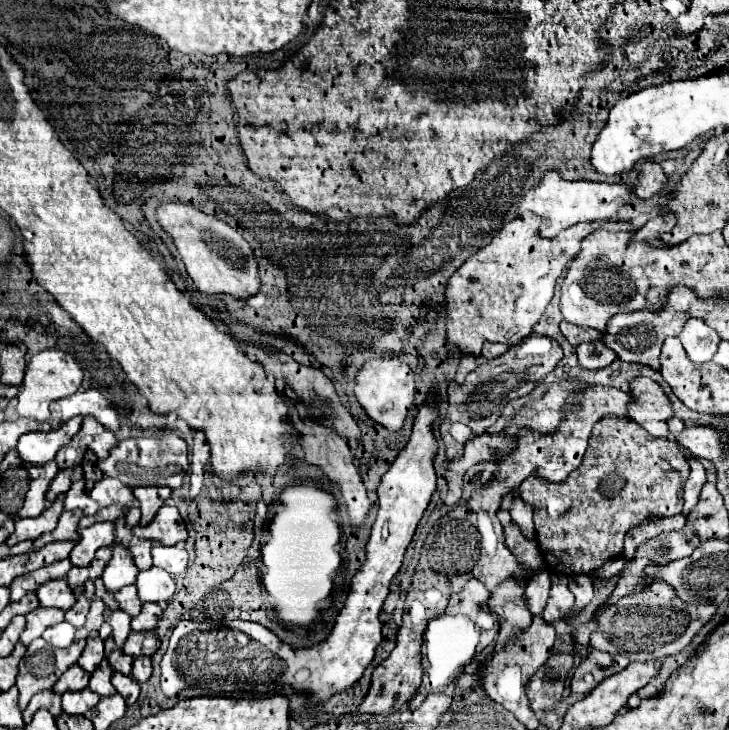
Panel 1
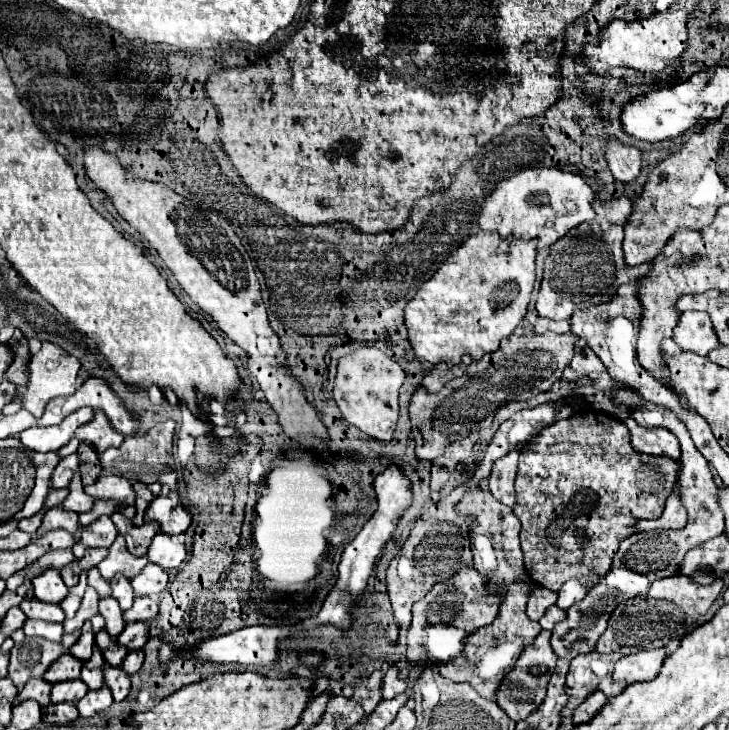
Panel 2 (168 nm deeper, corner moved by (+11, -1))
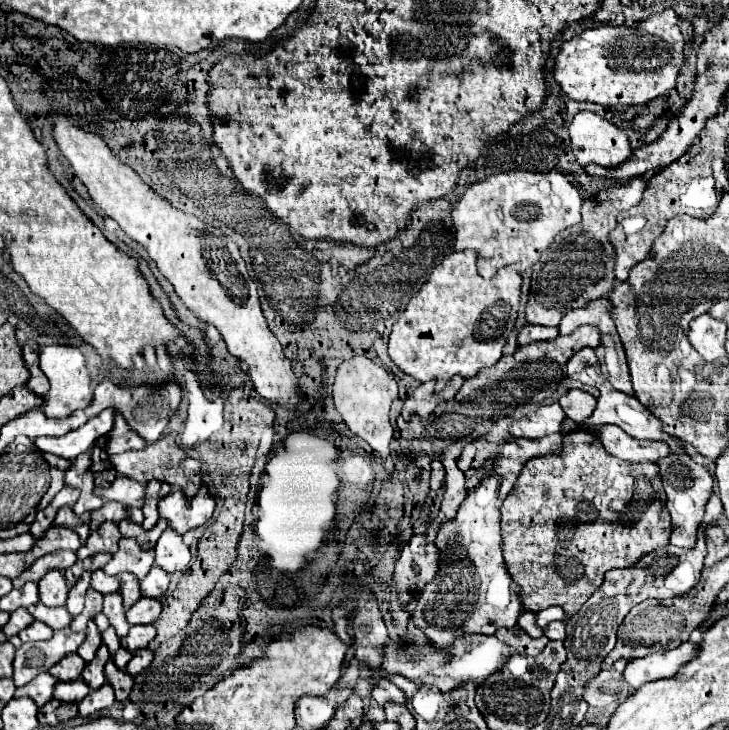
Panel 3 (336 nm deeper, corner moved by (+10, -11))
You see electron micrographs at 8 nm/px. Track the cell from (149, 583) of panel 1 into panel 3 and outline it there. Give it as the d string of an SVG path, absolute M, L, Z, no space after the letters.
M154 565L154 567L150 569L150 573L140 581L142 597L152 597L152 599L162 597L162 595L166 593L166 589L168 589L168 583L170 583L168 573Z

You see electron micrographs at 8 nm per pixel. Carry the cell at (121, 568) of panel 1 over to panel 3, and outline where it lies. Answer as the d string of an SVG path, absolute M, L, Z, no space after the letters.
M120 539L120 549L112 555L110 563L104 567L106 575L120 575L124 571L134 573L138 579L142 579L154 563L154 553L152 551L142 551L136 539Z

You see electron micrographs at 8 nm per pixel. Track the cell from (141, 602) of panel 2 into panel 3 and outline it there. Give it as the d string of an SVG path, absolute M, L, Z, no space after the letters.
M142 597L132 605L132 609L128 609L126 619L130 625L150 625L158 619L160 611L162 611L162 605L156 599Z

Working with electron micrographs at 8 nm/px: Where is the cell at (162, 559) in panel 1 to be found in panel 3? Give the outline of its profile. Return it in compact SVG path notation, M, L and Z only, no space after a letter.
M170 527L158 539L154 547L154 555L156 555L156 565L162 567L166 573L182 571L190 563L188 547L182 543L182 537Z

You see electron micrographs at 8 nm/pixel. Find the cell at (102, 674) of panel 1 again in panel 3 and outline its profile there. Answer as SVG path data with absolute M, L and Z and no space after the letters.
M100 645L100 649L96 651L94 661L90 661L90 663L86 665L84 673L82 673L82 679L86 681L86 685L88 685L90 689L96 691L98 687L102 687L102 685L106 683L106 677L104 677L104 665L106 665L108 659L110 659L108 649L106 649L104 645Z

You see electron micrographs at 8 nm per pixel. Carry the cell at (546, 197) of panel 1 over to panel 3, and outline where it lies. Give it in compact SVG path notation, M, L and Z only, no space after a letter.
M508 171L490 175L484 181L470 185L452 211L458 239L454 249L476 251L480 275L490 275L498 267L510 263L520 263L528 269L540 259L540 253L552 245L562 229L582 221L580 209L582 197L578 189L558 171Z

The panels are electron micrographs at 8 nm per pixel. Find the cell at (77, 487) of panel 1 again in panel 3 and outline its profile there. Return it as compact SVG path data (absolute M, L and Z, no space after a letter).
M86 473L86 479L82 483L82 493L80 493L80 499L76 501L76 505L72 507L76 515L82 515L82 513L88 513L88 511L94 511L98 507L102 507L104 501L100 497L94 495L94 479L90 473Z

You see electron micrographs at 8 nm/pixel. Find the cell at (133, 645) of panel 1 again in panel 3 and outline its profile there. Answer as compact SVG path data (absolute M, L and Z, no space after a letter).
M134 625L130 633L124 639L120 639L120 643L130 653L136 653L140 649L146 649L154 637L156 637L156 629L152 625Z

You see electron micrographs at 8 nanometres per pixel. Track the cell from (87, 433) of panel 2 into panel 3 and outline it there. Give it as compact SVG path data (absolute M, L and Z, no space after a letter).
M120 413L114 415L114 427L108 435L108 445L106 445L106 453L114 455L114 453L124 453L124 451L132 451L132 449L142 449L146 445L146 441L130 429L130 425L124 421L124 417Z

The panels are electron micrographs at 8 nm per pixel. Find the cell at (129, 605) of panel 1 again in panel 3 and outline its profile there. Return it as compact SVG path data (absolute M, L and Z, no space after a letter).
M132 573L120 575L120 595L124 599L124 609L130 609L140 599L140 585L138 579Z

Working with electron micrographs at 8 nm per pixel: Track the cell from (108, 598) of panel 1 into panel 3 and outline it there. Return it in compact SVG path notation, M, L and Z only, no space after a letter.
M94 571L92 573L92 587L100 591L102 595L110 595L118 591L118 577L110 577L104 571Z

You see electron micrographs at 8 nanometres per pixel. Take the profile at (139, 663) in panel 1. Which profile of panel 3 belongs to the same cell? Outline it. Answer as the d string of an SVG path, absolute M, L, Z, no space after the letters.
M144 649L144 651L134 653L132 661L126 665L126 671L128 671L132 677L136 677L136 675L142 673L150 663L152 663L152 651L150 651L150 649Z

